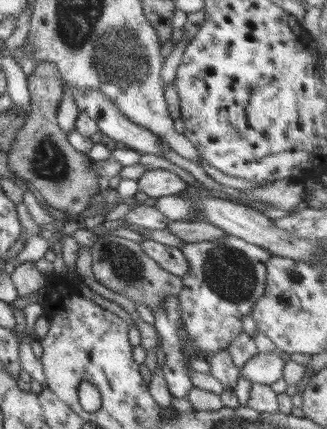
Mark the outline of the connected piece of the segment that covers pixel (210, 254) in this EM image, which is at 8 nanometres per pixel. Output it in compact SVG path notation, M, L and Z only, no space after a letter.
M230 234L209 242L183 243L179 249L185 254L189 264L188 272L180 277L182 288L178 298L181 304L181 322L193 340L192 347L197 352L207 352L207 355L226 350L231 341L243 331L243 318L252 314L253 305L264 294L266 276L263 265L270 259L271 253L259 245Z

